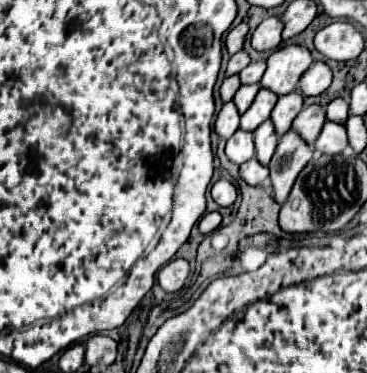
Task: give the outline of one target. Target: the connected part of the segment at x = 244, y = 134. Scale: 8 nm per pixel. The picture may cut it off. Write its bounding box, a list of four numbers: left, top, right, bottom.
[225,129,255,165]

